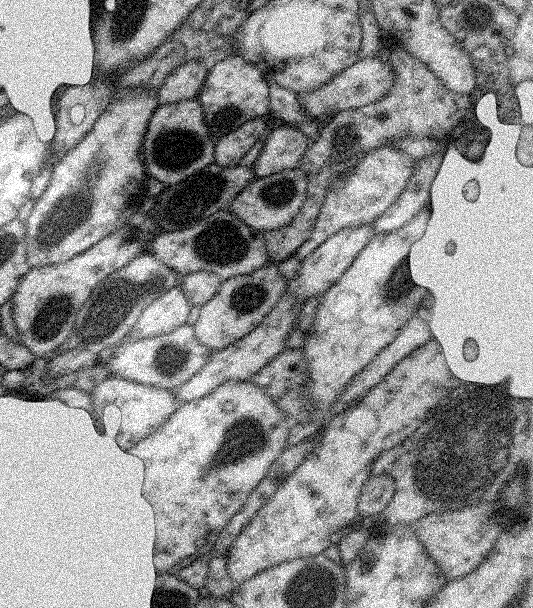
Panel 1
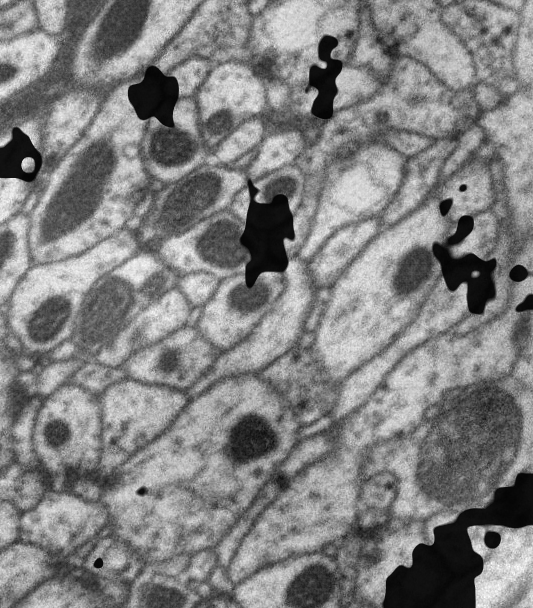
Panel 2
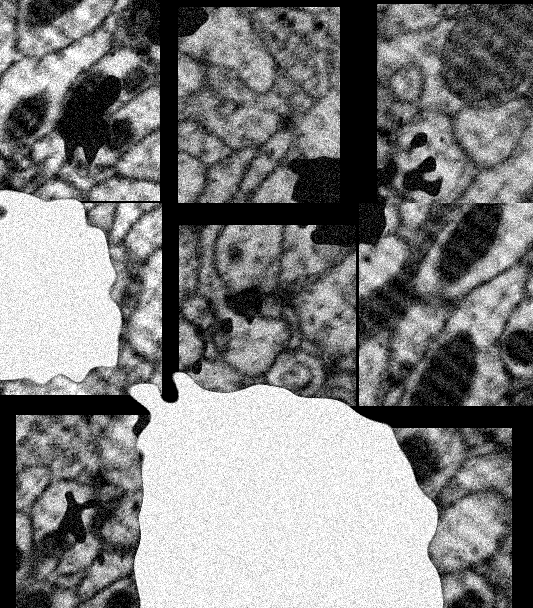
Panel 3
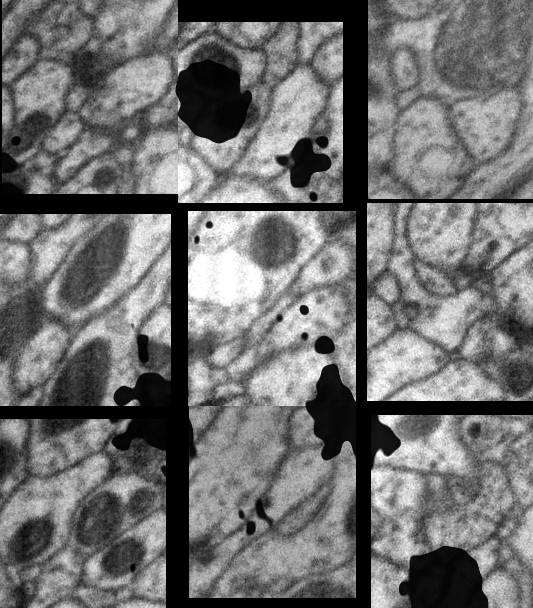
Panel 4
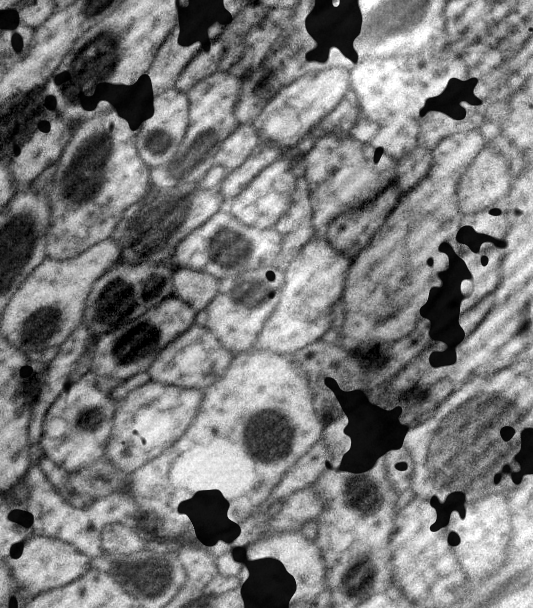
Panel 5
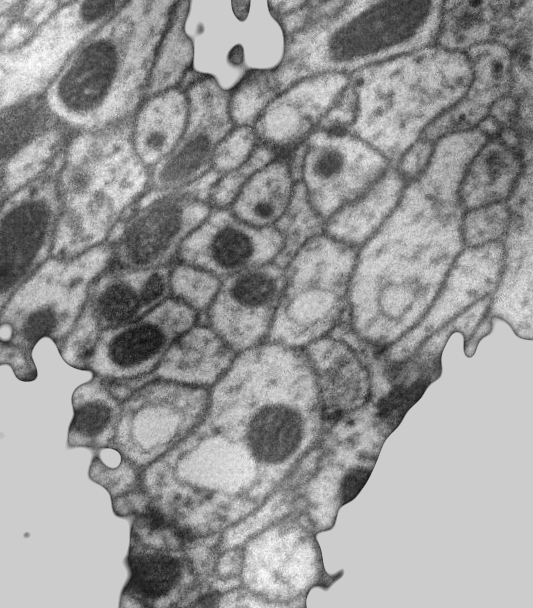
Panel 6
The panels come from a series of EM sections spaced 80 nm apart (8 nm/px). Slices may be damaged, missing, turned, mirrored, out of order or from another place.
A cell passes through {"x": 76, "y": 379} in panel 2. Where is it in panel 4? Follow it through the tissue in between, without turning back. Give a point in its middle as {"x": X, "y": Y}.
{"x": 97, "y": 600}

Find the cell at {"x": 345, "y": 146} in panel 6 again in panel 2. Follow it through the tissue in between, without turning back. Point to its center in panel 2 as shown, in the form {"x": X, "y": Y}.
{"x": 361, "y": 190}

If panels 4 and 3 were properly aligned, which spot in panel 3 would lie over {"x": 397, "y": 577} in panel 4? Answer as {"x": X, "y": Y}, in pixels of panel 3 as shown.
{"x": 188, "y": 169}

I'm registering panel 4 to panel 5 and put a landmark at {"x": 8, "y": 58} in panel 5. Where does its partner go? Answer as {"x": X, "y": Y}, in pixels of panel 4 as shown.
{"x": 1, "y": 271}

